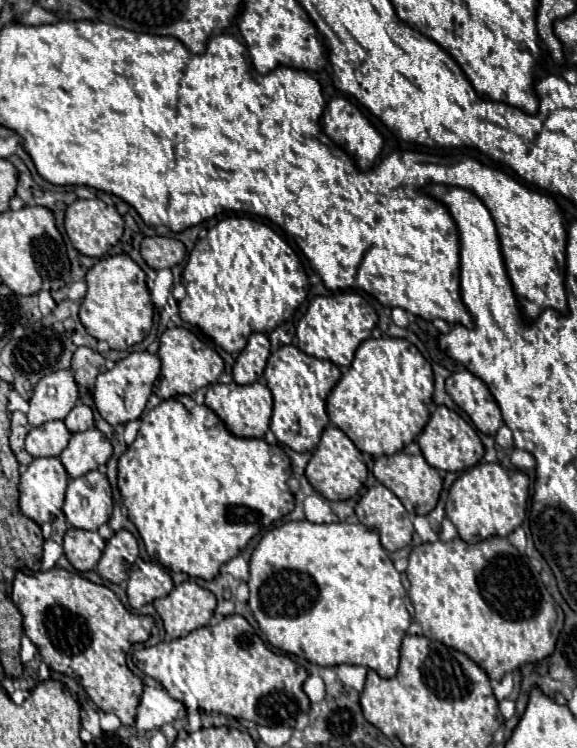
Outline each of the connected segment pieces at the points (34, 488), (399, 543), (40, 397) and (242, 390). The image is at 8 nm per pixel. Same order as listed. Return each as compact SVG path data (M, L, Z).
M57 457L33 459L19 481L19 509L35 523L53 521L61 515L69 475Z
M381 483L367 489L355 507L355 515L363 525L379 531L381 545L387 551L403 549L415 533L401 501Z
M55 371L51 375L45 375L35 385L33 397L29 399L29 425L37 427L47 421L65 419L67 413L75 407L77 399L77 383L71 371Z
M213 383L207 387L205 393L205 405L215 411L215 415L225 423L225 427L237 435L237 437L263 437L269 429L271 421L271 409L273 409L273 397L271 391L263 383L251 383L251 385L237 385L237 383Z

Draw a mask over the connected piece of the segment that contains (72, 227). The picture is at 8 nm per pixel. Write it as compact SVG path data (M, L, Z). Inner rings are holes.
M77 199L75 203L71 203L65 211L65 233L69 237L69 241L73 243L73 247L87 257L101 257L105 255L123 235L123 219L117 213L117 209L113 205L107 205L101 199Z

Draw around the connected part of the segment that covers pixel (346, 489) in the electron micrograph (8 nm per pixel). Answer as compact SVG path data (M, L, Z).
M327 427L321 435L319 445L315 447L311 461L305 467L305 477L313 485L317 493L321 493L329 501L343 501L353 497L367 479L367 467L363 463L361 451L353 445L353 441L337 427Z

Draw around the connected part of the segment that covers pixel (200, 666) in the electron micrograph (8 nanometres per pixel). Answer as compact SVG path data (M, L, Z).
M229 615L217 625L199 627L169 643L137 649L133 663L159 681L173 699L185 703L189 715L217 711L257 725L295 727L297 717L311 705L301 689L309 673L289 657L267 649L241 615Z

